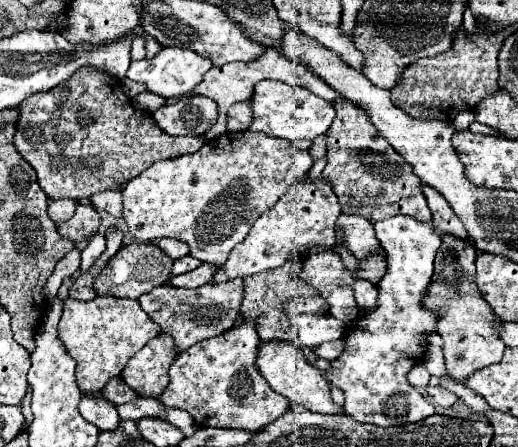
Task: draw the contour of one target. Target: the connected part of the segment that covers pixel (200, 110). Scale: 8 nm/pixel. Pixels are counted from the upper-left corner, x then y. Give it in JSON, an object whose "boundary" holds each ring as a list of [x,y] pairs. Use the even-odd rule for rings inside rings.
{"boundary":[[[196,95],[166,103],[152,117],[168,135],[204,135],[216,123],[218,107],[216,101]]]}

